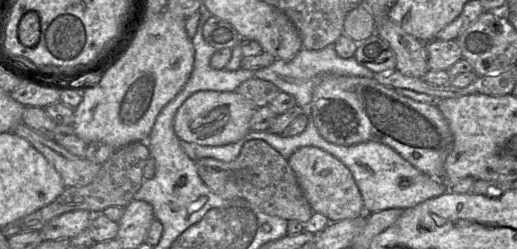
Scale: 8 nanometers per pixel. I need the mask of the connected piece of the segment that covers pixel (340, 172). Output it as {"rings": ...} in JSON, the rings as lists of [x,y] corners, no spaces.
{"rings":[[[304,146],[297,149],[288,162],[313,212],[325,215],[329,222],[352,219],[365,213],[363,199],[352,173],[330,153],[318,147]]]}

